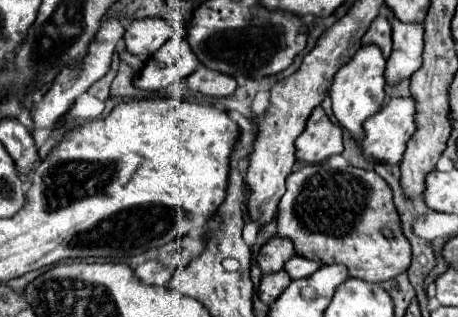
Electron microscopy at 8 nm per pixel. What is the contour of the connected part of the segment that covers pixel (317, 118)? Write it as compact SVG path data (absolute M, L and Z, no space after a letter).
M318 106L306 122L306 130L296 138L296 160L316 164L332 154L342 154L342 130Z

